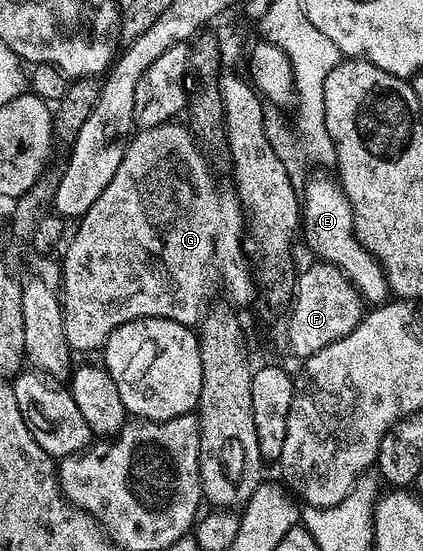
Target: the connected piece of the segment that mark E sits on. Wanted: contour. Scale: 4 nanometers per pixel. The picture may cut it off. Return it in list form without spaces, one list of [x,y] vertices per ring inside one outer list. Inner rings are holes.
[[[334,176],[317,177],[301,191],[301,241],[304,241],[320,262],[337,267],[353,283],[368,306],[388,300],[387,277],[377,258],[357,239],[353,207]]]

